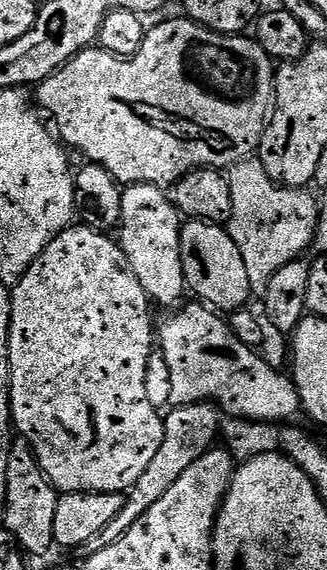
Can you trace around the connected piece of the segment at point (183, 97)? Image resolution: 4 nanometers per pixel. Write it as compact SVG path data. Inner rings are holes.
M181 18L182 20L166 20L163 24L158 24L155 28L151 27L147 31L144 38L144 46L140 46L140 50L134 56L129 58L123 58L121 56L114 56L111 52L106 52L101 46L91 46L85 48L80 55L74 56L67 64L61 68L59 72L53 72L47 80L42 81L37 85L36 92L38 92L38 100L36 96L36 104L39 109L45 110L47 108L50 111L49 119L54 119L53 127L56 129L57 135L60 137L61 143L65 145L67 149L73 150L73 148L79 148L80 151L86 155L85 159L91 164L99 164L104 170L108 170L108 174L112 174L112 178L116 178L118 183L123 186L129 186L131 184L154 184L158 188L165 189L167 186L173 186L178 183L179 180L183 180L189 172L196 172L199 168L213 168L215 170L229 170L236 164L241 164L242 161L251 159L258 151L258 145L262 143L262 136L266 132L266 126L270 119L270 114L274 108L274 82L276 79L276 64L275 61L270 59L268 55L260 45L258 45L257 39L251 38L246 34L227 34L225 32L214 32L210 28L206 28L203 24L198 24L195 20L189 18Z

